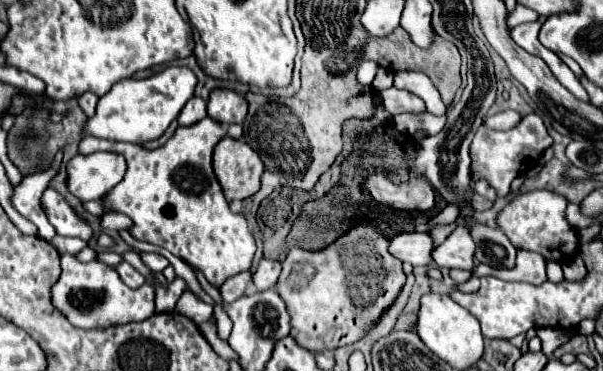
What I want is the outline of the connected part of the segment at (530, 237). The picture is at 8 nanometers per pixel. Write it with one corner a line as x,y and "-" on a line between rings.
534,189
528,193
518,193
498,215
496,223
498,229
504,231
504,235
510,239
510,243
516,249
524,251
536,251
540,253
546,261
568,261
576,255
578,251
578,235
576,229
566,221
566,205
568,199
550,193
544,189

